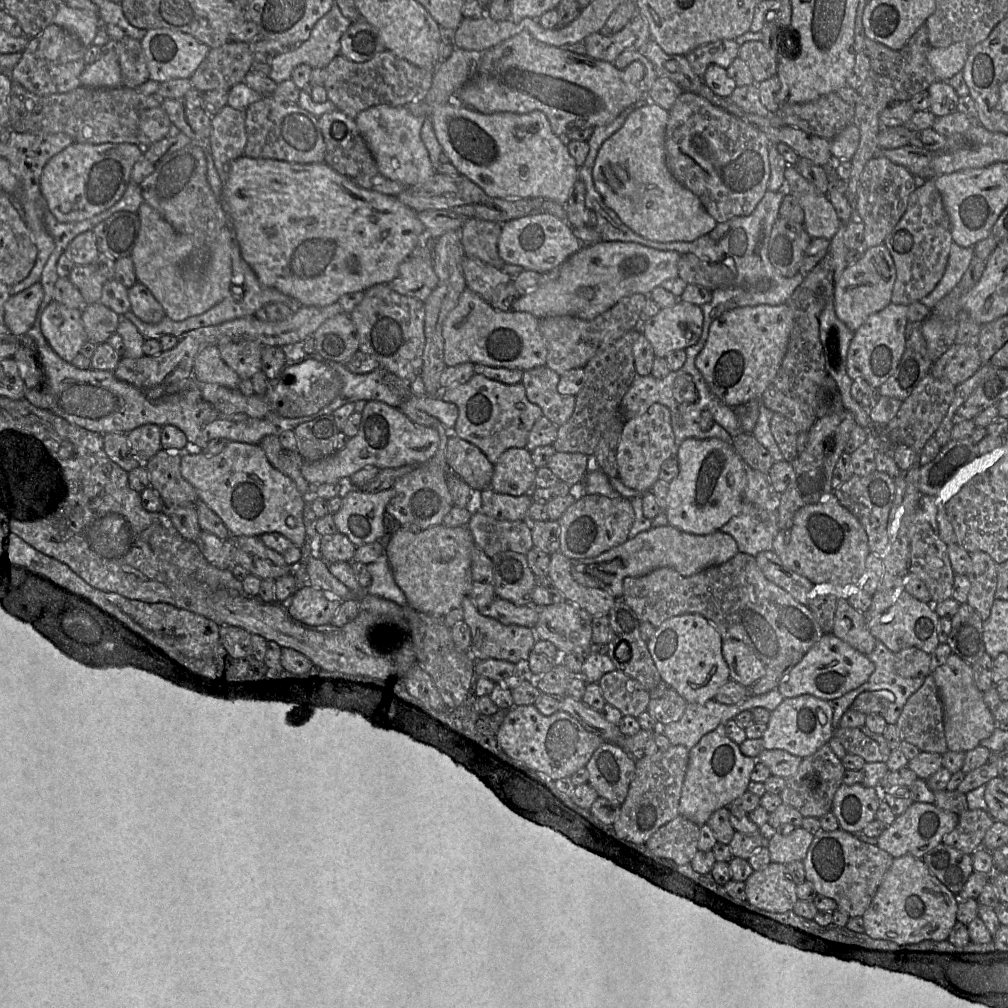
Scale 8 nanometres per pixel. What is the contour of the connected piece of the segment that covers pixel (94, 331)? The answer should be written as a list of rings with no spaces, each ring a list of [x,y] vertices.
[[[101,302],[82,308],[82,322],[88,341],[95,344],[106,342],[117,332],[121,316]]]

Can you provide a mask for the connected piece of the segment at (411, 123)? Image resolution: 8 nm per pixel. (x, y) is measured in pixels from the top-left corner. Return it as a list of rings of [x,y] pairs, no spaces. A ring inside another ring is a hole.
[[[390,105],[372,106],[357,115],[355,122],[381,175],[406,187],[425,183],[434,176],[436,170],[421,139],[421,128],[425,118],[413,115],[406,106]]]

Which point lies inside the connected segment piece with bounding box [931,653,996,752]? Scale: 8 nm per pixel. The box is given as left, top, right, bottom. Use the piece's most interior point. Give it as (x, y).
(967, 720)

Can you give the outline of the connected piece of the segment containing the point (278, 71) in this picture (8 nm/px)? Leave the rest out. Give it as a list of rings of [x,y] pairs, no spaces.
[[[334,3],[329,12],[315,23],[306,41],[270,59],[271,71],[268,77],[279,84],[291,79],[293,70],[301,64],[312,68],[326,68],[336,56],[340,55],[340,38],[353,23],[343,16],[339,7]]]

